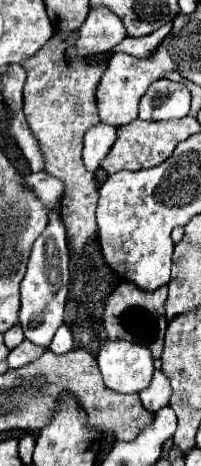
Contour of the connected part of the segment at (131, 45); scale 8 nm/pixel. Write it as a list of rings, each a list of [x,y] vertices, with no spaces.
[[[166,24],[158,28],[154,34],[148,34],[142,38],[124,38],[118,46],[114,46],[114,52],[124,52],[134,58],[148,58],[148,54],[152,54],[162,44],[162,40],[168,36],[170,30],[172,30],[172,24]]]

